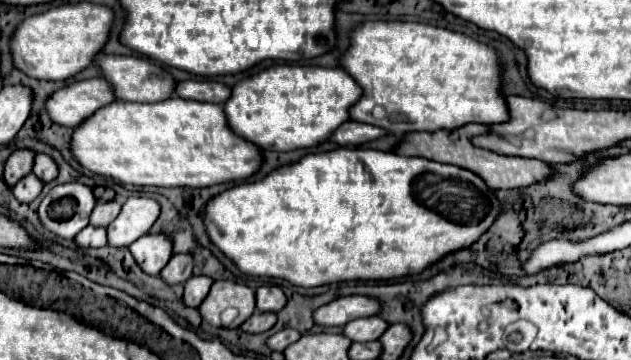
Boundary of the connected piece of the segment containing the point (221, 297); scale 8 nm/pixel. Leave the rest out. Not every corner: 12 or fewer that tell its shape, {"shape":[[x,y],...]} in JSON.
{"shape":[[219,280],[199,310],[209,324],[221,326],[221,312],[239,310],[233,328],[255,312],[255,290]]}

